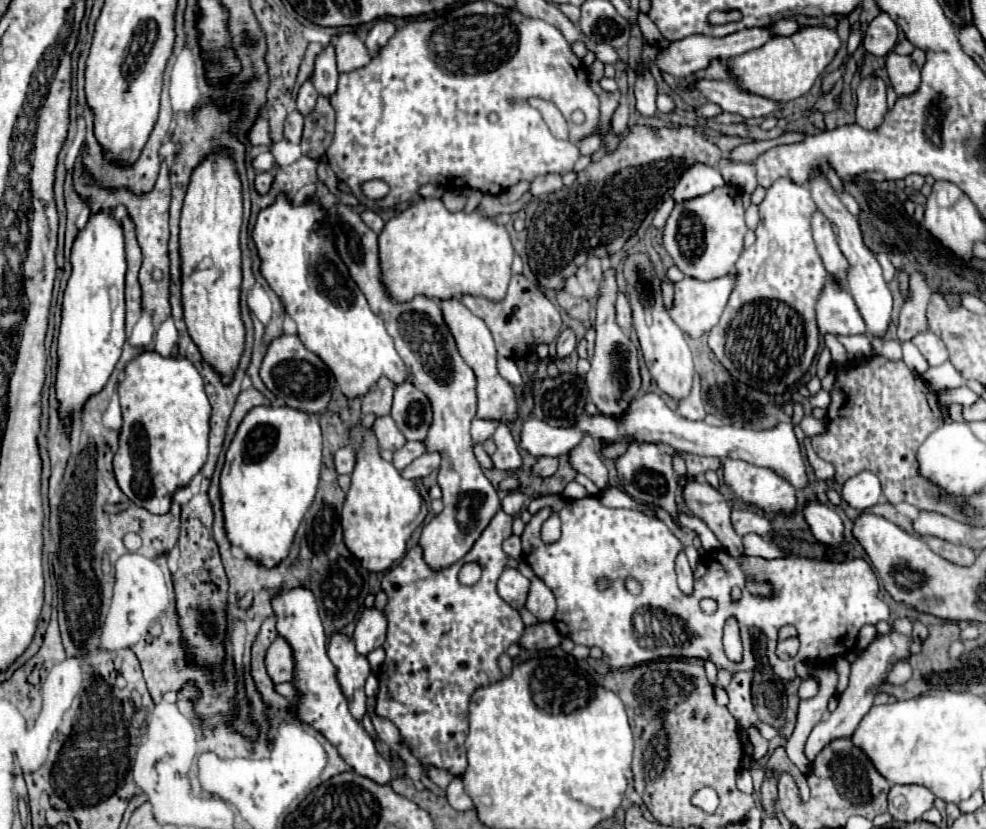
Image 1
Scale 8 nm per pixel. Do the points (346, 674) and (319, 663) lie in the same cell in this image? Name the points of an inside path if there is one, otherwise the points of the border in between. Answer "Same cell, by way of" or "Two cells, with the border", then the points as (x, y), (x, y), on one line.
Two cells, with the border (328, 638), (327, 655), (331, 663), (336, 667), (337, 681), (341, 686), (343, 695), (347, 698), (351, 715), (361, 722)

